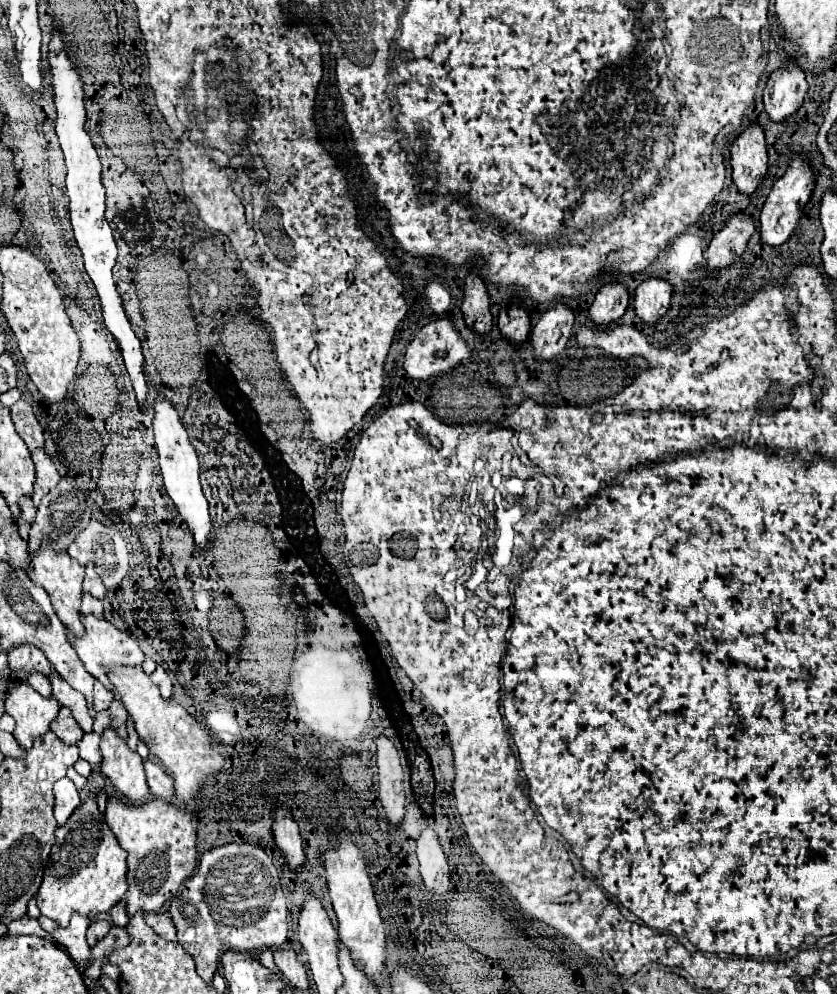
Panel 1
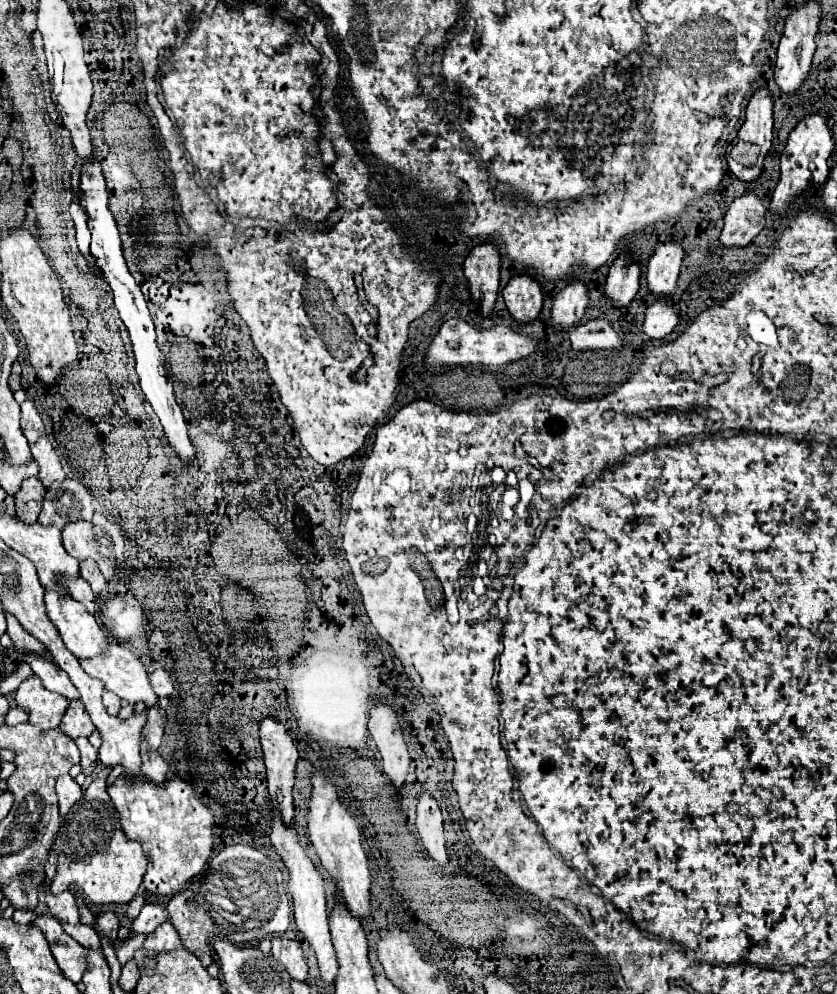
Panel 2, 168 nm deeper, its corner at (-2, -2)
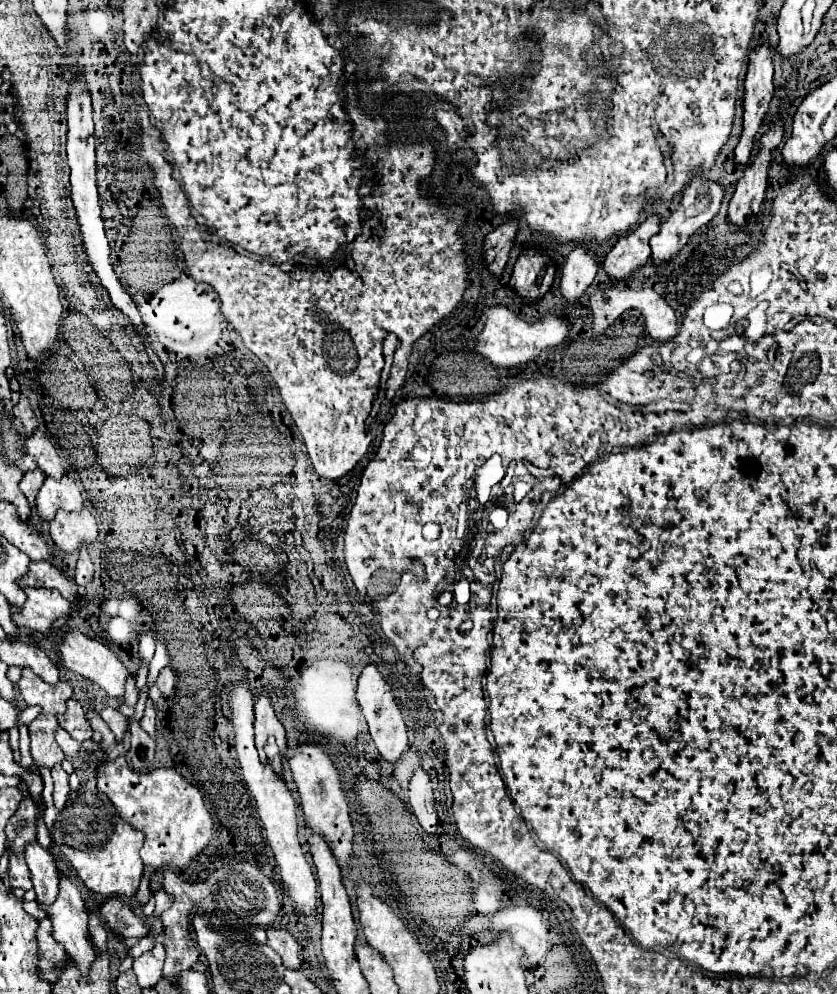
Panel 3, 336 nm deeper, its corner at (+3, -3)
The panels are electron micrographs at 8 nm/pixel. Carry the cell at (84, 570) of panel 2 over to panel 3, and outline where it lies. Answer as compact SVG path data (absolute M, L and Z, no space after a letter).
M87 549L79 551L79 559L77 559L77 569L75 569L75 581L77 585L87 585L93 577L93 563L91 557L87 553Z

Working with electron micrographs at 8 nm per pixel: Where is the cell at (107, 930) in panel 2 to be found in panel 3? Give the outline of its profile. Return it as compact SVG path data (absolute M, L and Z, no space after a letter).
M113 897L107 899L101 907L101 917L105 919L105 923L119 931L123 937L145 937L151 933L151 925L147 921L143 921L139 915L135 915L133 907L121 899L121 897Z

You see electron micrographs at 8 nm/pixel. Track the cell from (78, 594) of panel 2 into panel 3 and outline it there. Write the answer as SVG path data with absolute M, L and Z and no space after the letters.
M31 561L29 573L17 581L21 587L49 587L57 589L69 601L77 597L77 583L73 577L65 575L63 571L55 569L49 561Z

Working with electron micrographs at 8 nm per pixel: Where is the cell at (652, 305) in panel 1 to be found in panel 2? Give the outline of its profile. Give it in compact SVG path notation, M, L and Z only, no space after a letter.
M678 242L656 246L654 256L648 262L648 274L646 274L650 294L664 298L674 292L682 258L684 258L684 250Z

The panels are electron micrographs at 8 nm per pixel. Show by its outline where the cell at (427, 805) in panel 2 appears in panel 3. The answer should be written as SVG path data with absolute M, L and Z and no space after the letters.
M417 767L413 771L413 777L409 781L409 805L413 807L413 813L421 827L433 835L439 827L437 811L435 811L435 801L433 801L433 787L429 773L423 771L423 767Z

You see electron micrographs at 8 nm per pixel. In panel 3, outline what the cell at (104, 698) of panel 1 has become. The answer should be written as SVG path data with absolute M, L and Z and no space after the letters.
M105 707L103 711L101 711L101 719L109 725L109 729L115 733L115 739L117 739L117 743L121 743L123 741L123 737L125 737L125 731L127 731L127 717L125 715L121 715L117 709L113 709L113 707Z

